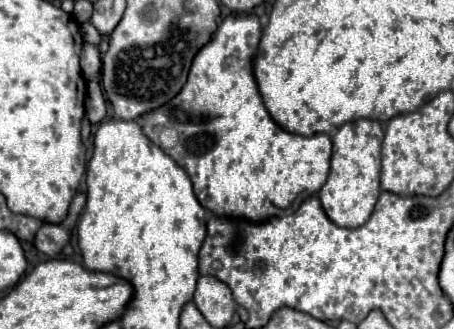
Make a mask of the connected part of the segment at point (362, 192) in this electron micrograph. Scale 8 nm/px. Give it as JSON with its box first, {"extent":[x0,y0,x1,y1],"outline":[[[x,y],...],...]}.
{"extent":[318,119,382,227],"outline":[[[356,119],[344,123],[332,137],[332,165],[324,187],[318,191],[326,215],[338,227],[360,227],[372,215],[372,209],[380,195],[380,145],[382,125],[374,119]]]}

